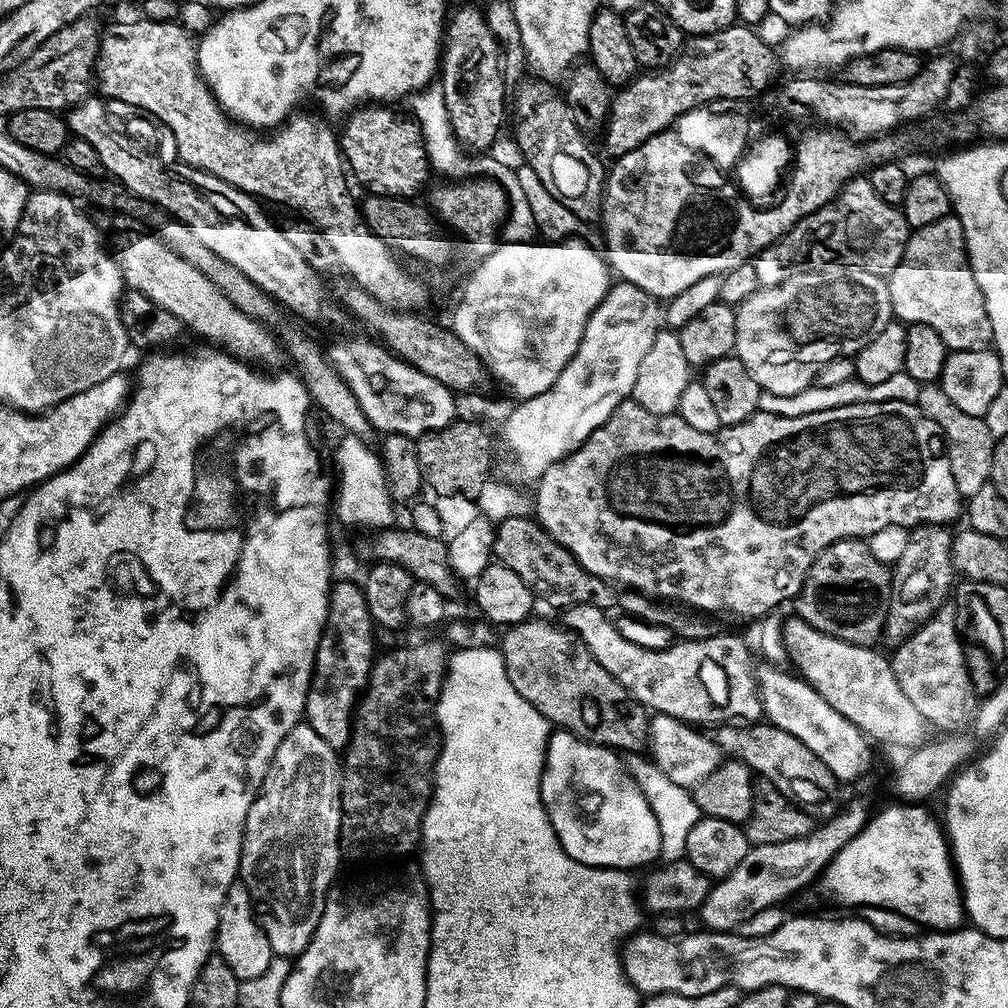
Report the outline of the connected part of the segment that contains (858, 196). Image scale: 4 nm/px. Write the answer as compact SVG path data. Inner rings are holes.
M853 178L845 184L836 199L803 216L779 240L756 253L754 263L758 270L758 282L761 288L778 286L784 280L784 264L788 264L788 268L808 264L813 269L837 261L887 278L904 259L904 247L908 245L909 235L903 211L895 204L882 202L867 178Z

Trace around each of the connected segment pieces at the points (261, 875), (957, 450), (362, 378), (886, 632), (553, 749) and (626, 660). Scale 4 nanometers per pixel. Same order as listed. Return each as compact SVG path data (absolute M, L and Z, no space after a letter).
M306 722L298 723L278 746L268 777L256 800L250 806L244 823L244 845L240 851L239 879L252 899L273 953L295 958L312 940L314 930L324 913L328 889L333 887L336 867L342 861L340 850L340 773L342 760L337 749L326 746Z
M938 386L921 387L918 407L941 430L950 470L954 473L954 486L958 486L961 497L969 498L977 494L990 481L990 458L994 458L996 445L996 440L990 434L990 426L986 426L982 416L958 410L958 406L954 406L954 402L950 402L950 398L946 398L946 394Z
M336 340L326 348L328 361L336 367L346 386L350 386L354 398L358 398L373 429L377 428L381 434L396 433L419 438L428 432L437 432L457 419L457 397L452 389L430 378L430 374L422 374L422 370L410 366L389 352L383 343L375 343L370 340Z
M921 524L909 531L906 550L902 558L898 558L892 568L892 597L888 607L888 617L884 623L882 633L883 639L889 640L892 646L901 644L908 635L915 632L921 624L929 620L939 608L945 607L947 598L953 591L952 576L954 569L952 567L952 537L953 533L942 524Z
M553 731L548 737L544 773L540 779L540 797L554 834L570 858L595 868L637 870L643 864L651 865L651 860L660 856L658 818L654 810L650 810L644 792L625 768L623 759L615 754L611 747L580 740L571 732Z
M579 604L563 613L563 627L579 638L588 647L590 654L618 683L625 688L645 708L662 716L673 716L693 726L715 726L733 722L756 722L764 716L764 703L760 700L760 688L756 684L756 674L752 656L748 648L736 636L713 634L704 640L680 640L669 648L647 648L627 640L608 621L609 613L589 604Z

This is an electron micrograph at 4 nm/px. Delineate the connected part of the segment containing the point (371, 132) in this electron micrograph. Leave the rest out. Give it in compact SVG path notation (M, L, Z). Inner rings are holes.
M360 106L343 121L340 150L349 173L373 196L416 198L428 180L430 165L424 135L411 115L403 116L392 106Z

